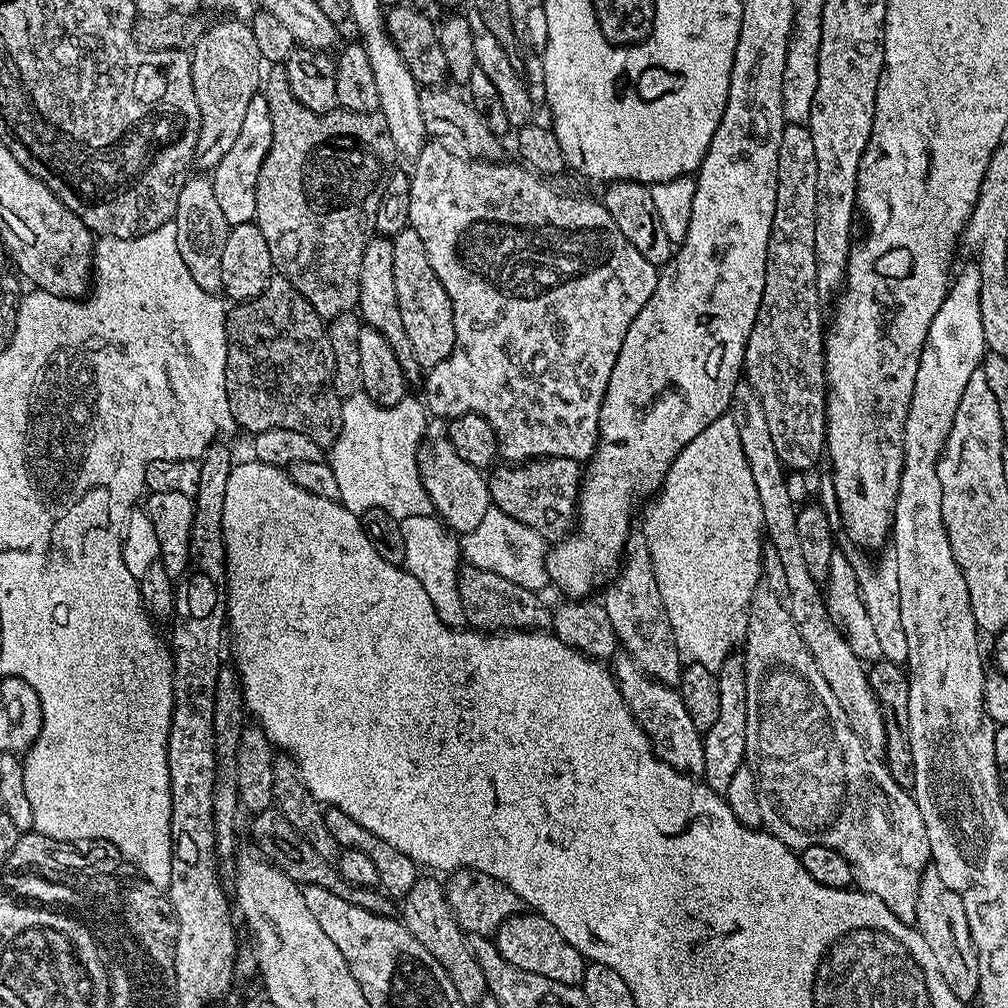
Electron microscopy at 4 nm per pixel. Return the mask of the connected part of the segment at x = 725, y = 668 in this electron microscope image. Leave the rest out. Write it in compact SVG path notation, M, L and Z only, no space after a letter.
M743 655L728 656L718 669L719 714L718 719L703 735L704 770L703 783L719 795L727 793L732 778L743 767L747 742L747 676Z

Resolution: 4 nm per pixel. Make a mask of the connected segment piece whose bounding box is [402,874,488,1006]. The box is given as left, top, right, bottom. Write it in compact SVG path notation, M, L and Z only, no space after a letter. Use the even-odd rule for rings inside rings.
M424 875L416 879L414 886L410 886L410 894L402 898L404 904L402 923L406 926L406 930L410 930L410 934L414 934L414 938L418 938L418 942L422 942L422 946L426 946L426 950L430 950L430 954L434 954L438 966L442 966L450 982L454 982L454 990L458 990L458 998L464 1005L479 1005L481 998L488 991L482 966L478 966L468 945L468 936L460 929L450 910L448 899L444 894L444 884L436 881L435 875Z

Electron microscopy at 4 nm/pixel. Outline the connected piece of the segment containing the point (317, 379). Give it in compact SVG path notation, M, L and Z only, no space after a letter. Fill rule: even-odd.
M276 274L260 294L252 300L237 303L227 313L228 357L226 358L226 398L230 414L248 434L266 430L298 430L306 434L322 450L331 449L339 436L341 397L332 385L334 358L325 321L309 306L296 287Z

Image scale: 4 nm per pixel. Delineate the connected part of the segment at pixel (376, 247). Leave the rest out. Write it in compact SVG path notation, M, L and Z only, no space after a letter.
M372 238L364 247L360 263L358 312L367 327L378 330L378 334L382 334L386 342L390 342L390 350L394 350L398 366L404 371L405 381L409 385L419 385L422 380L422 369L410 346L410 338L406 338L406 330L402 326L402 314L398 310L398 294L394 290L394 250L391 239Z

